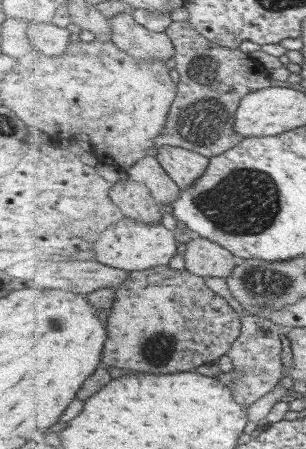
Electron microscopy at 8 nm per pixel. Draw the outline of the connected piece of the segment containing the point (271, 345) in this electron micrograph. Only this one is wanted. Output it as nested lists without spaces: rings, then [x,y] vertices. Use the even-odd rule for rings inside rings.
[[[245,313],[242,321],[242,334],[234,341],[233,348],[228,354],[235,370],[244,370],[244,375],[236,377],[233,386],[233,395],[244,408],[250,407],[254,402],[270,394],[278,383],[285,380],[287,369],[280,360],[282,342],[280,334],[284,332],[282,326],[258,314]]]

